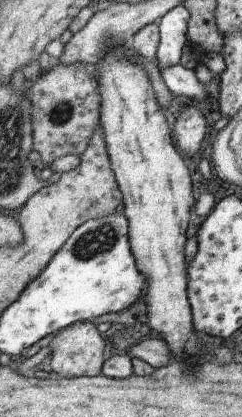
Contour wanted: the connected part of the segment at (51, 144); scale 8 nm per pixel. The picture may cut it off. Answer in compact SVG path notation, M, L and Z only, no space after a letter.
M71 63L52 65L27 92L32 105L33 131L32 150L39 154L38 168L47 167L55 158L67 154L80 155L88 139L100 124L94 72L89 64Z

